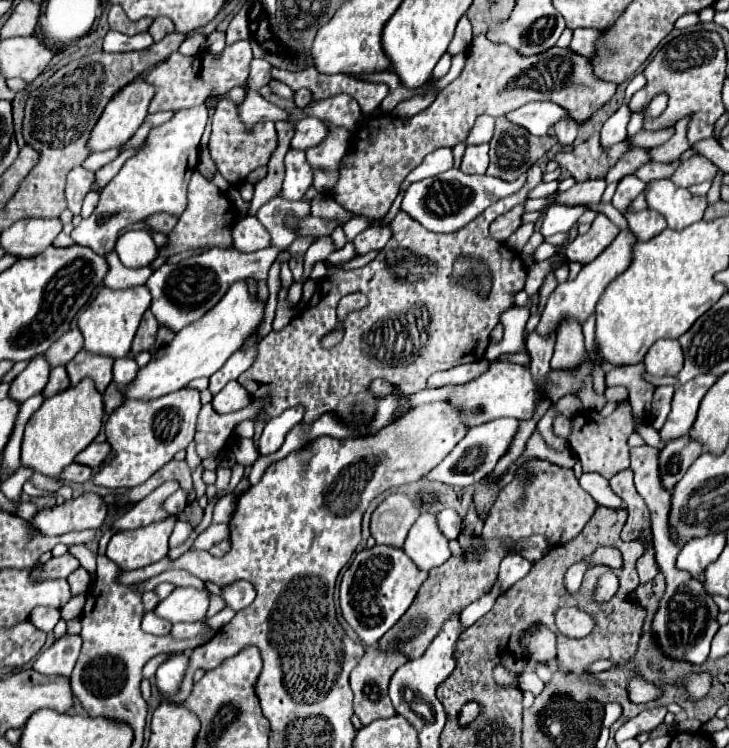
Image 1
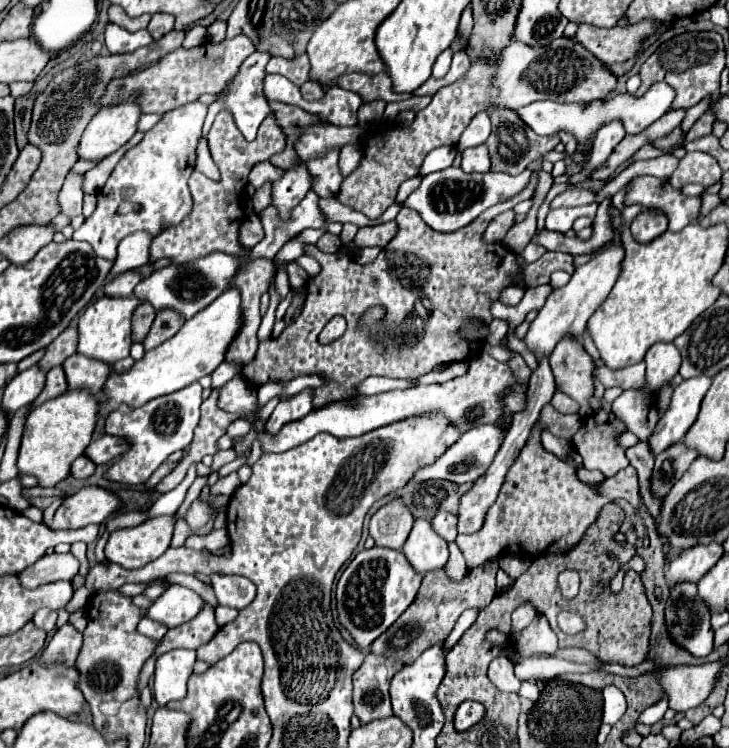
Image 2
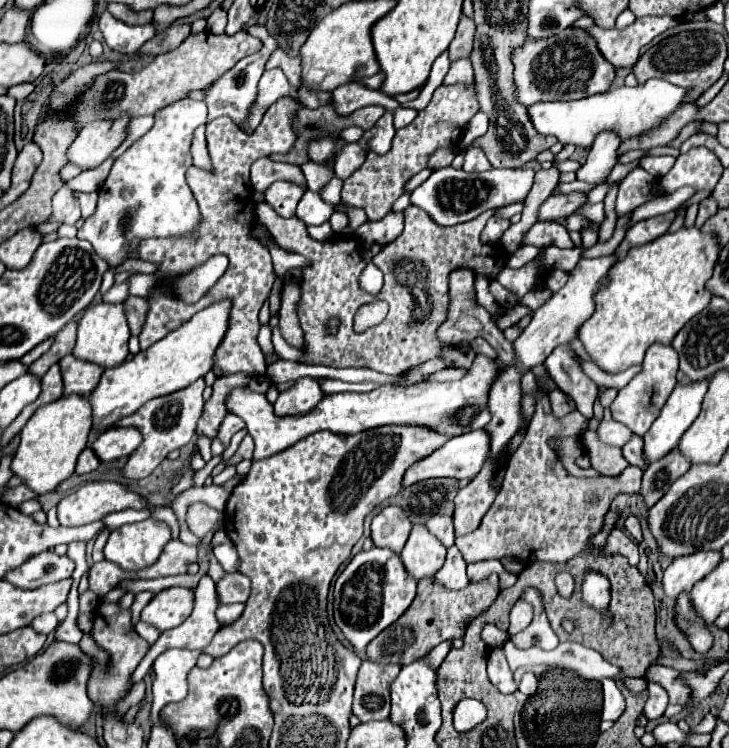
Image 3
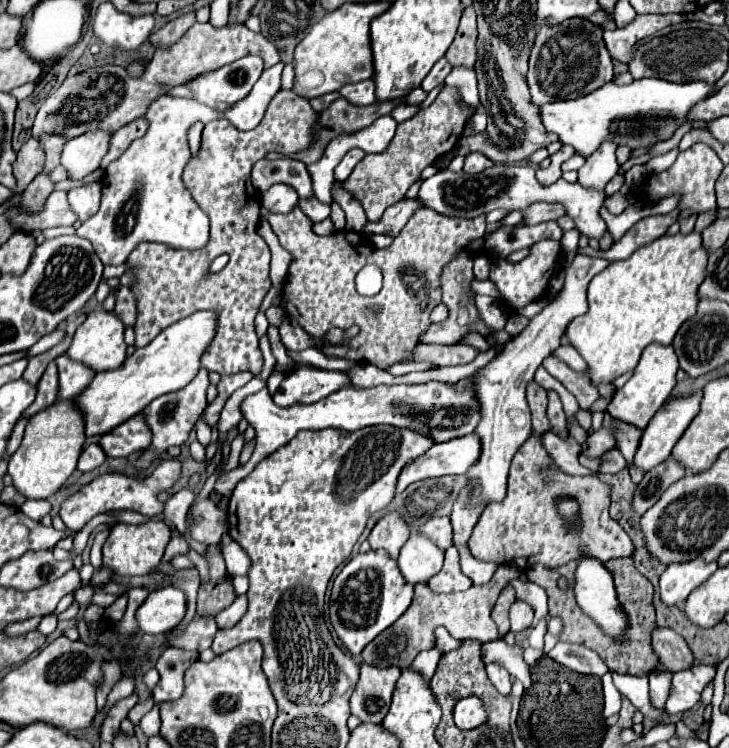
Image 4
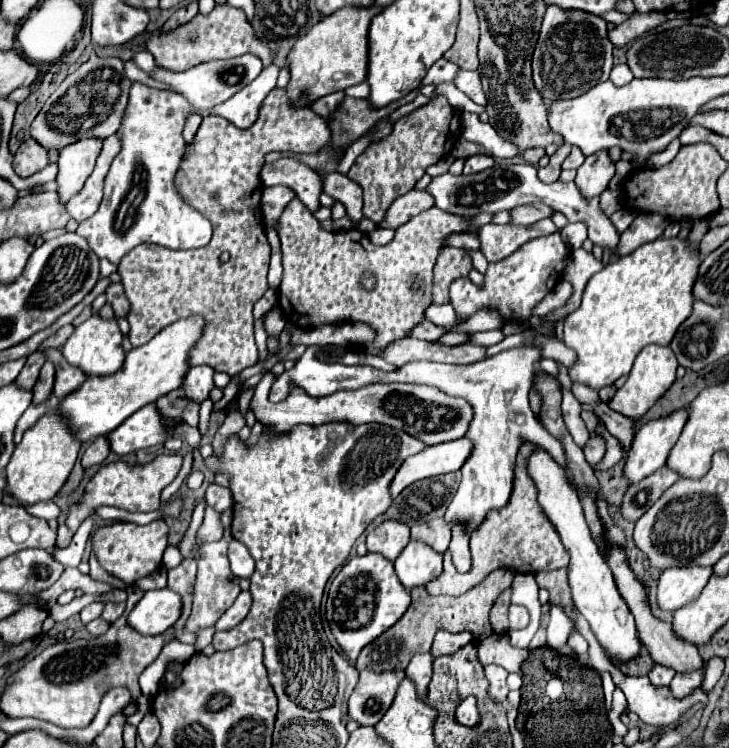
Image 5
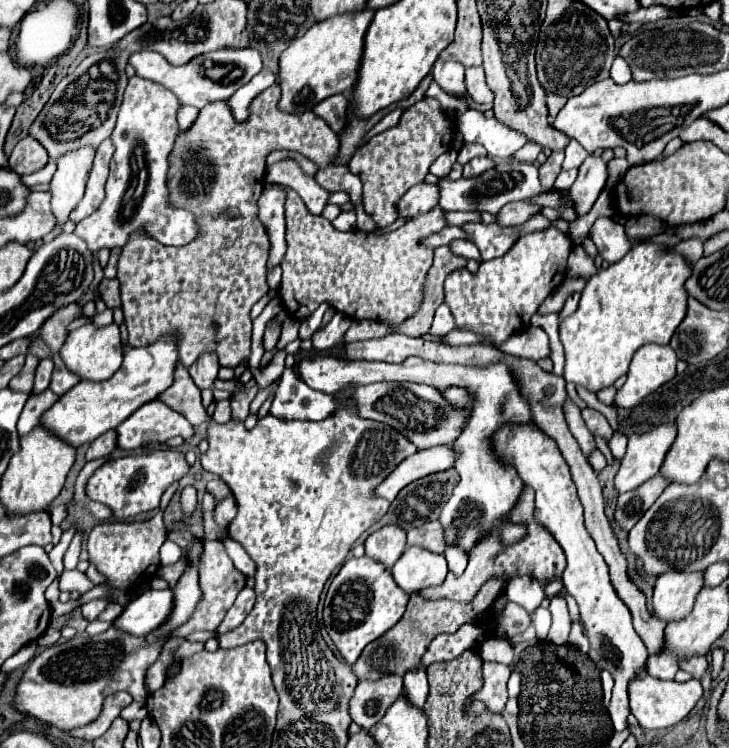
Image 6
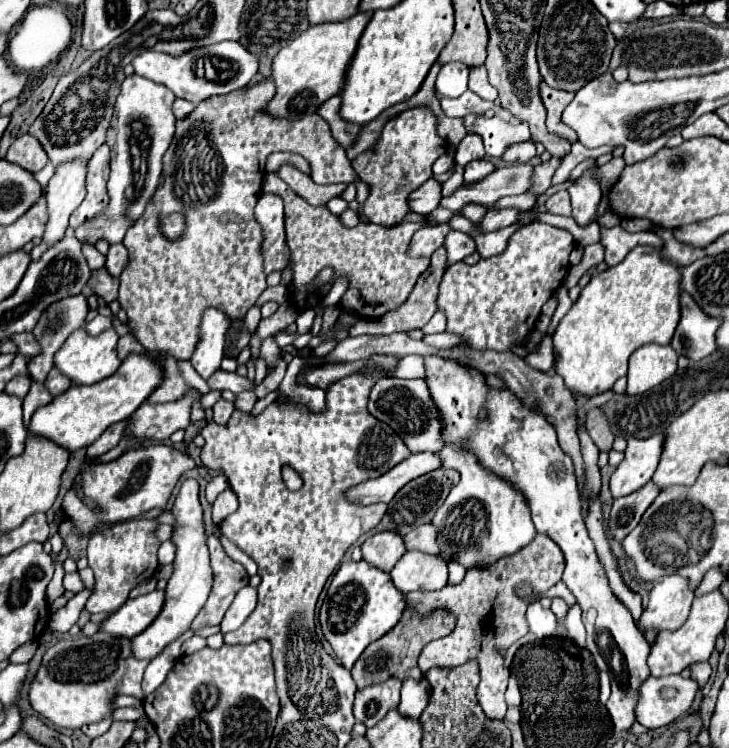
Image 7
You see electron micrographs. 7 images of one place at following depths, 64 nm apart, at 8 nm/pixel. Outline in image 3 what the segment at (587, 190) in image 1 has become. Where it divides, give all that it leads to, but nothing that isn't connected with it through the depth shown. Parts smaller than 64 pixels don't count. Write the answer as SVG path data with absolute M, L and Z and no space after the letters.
M564 194L564 196L550 196L540 208L538 208L538 222L546 220L558 220L566 218L580 206L580 194Z

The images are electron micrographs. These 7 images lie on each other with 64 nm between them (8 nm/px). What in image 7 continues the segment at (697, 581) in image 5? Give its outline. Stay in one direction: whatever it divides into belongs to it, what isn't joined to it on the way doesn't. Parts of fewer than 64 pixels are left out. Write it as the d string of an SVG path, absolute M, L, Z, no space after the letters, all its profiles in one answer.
M664 576L654 584L648 606L638 618L640 632L646 634L650 630L662 632L680 628L688 618L692 600L694 592L684 584L684 580L680 580L680 576Z

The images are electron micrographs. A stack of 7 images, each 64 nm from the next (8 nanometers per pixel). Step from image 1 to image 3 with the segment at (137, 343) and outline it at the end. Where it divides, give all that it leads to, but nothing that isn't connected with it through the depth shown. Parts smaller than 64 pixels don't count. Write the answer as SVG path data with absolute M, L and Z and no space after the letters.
M128 296L124 302L124 314L126 314L126 320L128 320L128 326L130 326L130 332L134 336L140 334L140 324L144 322L144 312L146 312L146 304L144 304L144 298L140 296Z

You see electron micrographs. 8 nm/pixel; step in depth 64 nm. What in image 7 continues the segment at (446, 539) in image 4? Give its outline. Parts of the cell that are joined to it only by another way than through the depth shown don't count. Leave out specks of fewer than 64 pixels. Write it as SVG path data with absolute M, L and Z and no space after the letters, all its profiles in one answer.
M424 524L420 526L420 530L410 530L404 536L404 544L406 544L406 550L420 550L426 554L436 554L438 552L436 528L432 528L432 524Z

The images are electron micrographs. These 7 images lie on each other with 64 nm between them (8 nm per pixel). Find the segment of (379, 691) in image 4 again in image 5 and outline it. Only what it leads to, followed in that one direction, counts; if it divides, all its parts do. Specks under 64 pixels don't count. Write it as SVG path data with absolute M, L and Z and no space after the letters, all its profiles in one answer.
M362 672L350 696L348 716L360 726L374 726L392 704L392 682L384 682L374 672Z

